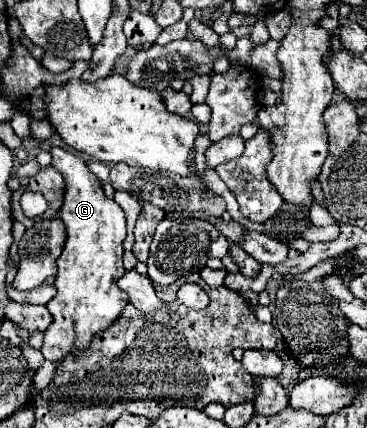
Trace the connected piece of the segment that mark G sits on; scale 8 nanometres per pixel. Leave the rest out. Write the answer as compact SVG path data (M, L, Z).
M51 146L49 154L53 156L51 166L59 170L65 180L63 206L59 208L57 218L65 224L67 240L61 256L57 258L57 294L47 304L53 322L45 330L41 352L45 360L61 362L61 358L71 350L87 348L93 334L111 326L129 302L127 294L117 288L117 278L125 272L121 248L121 242L125 240L125 214L113 198L105 196L101 180L89 170L83 158L59 146Z

